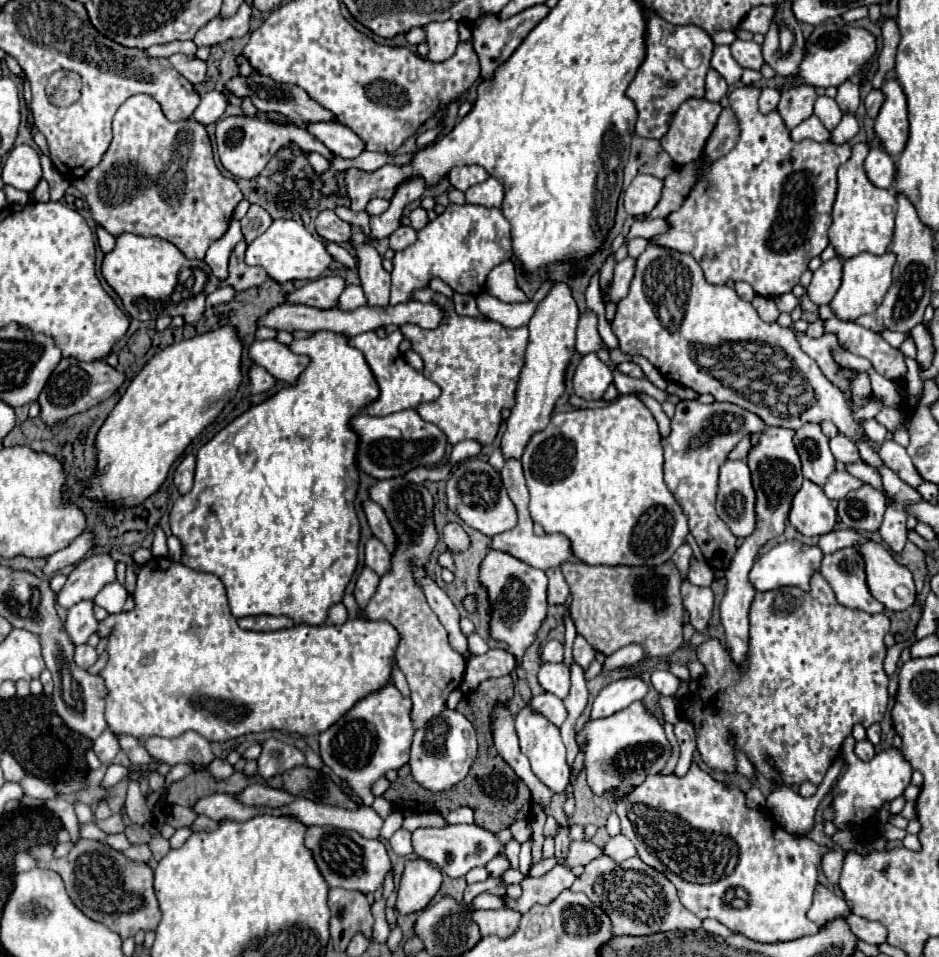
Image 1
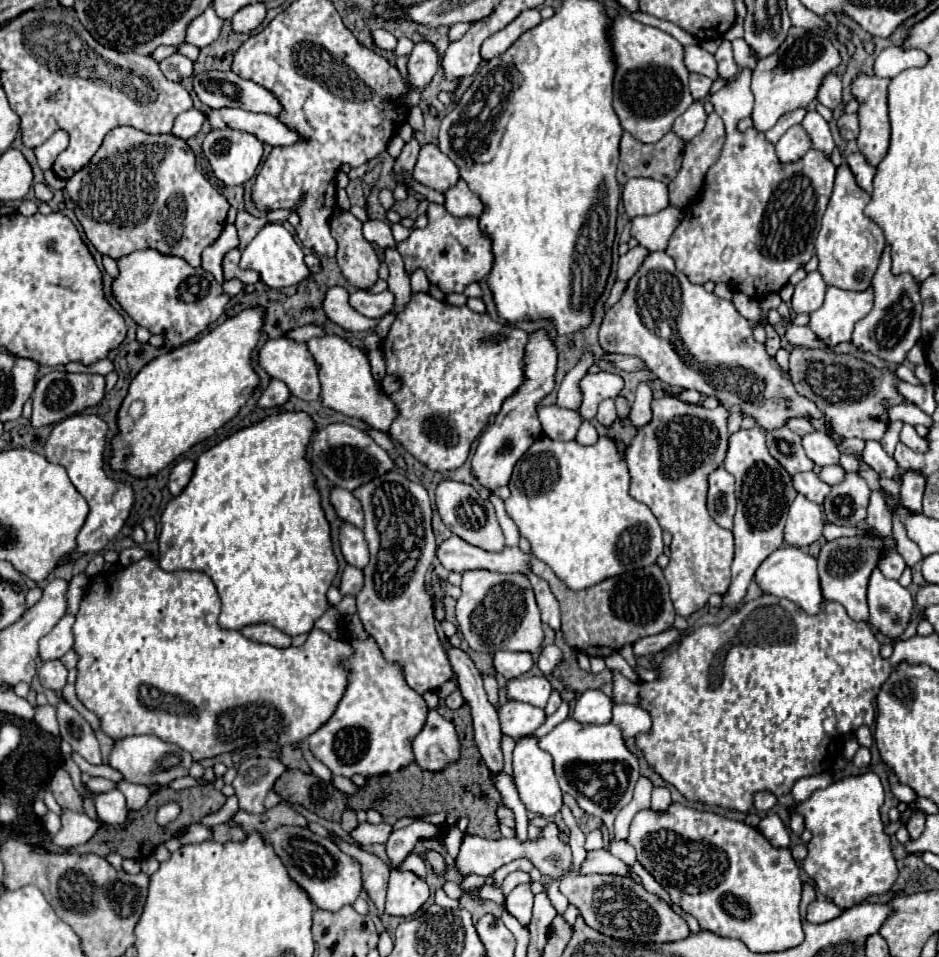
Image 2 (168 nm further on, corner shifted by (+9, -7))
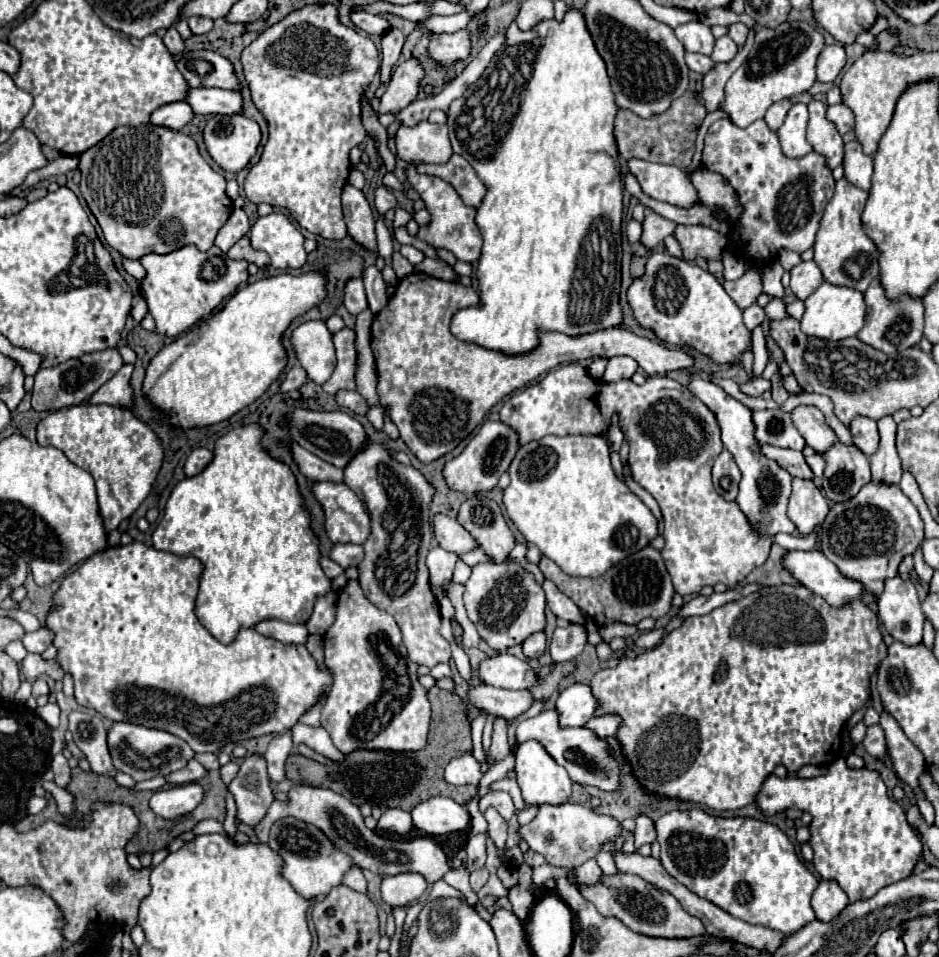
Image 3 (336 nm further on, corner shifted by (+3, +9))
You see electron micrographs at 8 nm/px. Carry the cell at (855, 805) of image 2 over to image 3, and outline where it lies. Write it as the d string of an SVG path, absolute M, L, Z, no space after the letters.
M838 758L834 764L830 764L828 772L818 778L798 778L798 776L778 778L776 774L770 774L762 782L760 792L756 794L756 804L767 817L789 808L802 808L812 814L810 822L810 834L812 834L810 846L814 850L812 864L824 880L836 880L846 892L850 902L872 898L880 888L908 878L914 866L922 860L922 842L906 822L906 812L902 810L902 806L896 800L888 798L880 774L868 768L860 770L848 768L844 758Z

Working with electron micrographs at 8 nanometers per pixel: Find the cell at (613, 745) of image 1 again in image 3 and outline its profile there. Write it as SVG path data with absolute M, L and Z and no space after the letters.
M544 710L534 718L522 720L516 726L516 740L518 740L518 744L522 744L526 740L540 742L546 748L546 752L554 758L554 762L560 764L562 768L566 768L568 776L578 784L598 786L600 790L616 790L618 788L620 764L612 758L608 744L586 728L556 728L556 712L554 710Z

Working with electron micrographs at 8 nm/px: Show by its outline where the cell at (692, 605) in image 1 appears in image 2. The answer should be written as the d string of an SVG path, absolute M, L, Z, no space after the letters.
M660 398L652 400L652 420L638 430L638 436L628 446L628 468L630 468L630 494L644 502L664 530L672 534L670 544L670 564L664 568L664 576L670 584L670 598L674 602L676 614L688 618L696 610L700 610L710 594L724 594L730 586L730 564L734 558L734 538L730 530L720 528L708 514L707 492L708 474L724 464L728 450L728 410L718 406L714 410L706 410L702 406L684 404L676 398Z

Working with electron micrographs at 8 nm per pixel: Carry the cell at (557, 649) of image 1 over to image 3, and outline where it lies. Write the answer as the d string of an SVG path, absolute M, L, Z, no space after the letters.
M568 624L566 628L556 628L550 640L550 654L554 662L574 660L586 646L586 628L584 624Z

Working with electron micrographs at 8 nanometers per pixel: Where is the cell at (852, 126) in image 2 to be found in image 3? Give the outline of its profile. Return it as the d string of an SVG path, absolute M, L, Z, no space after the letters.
M844 104L828 106L828 110L826 110L826 120L830 120L840 134L850 132L850 130L852 130L852 124L854 124L852 110L850 110L850 108L844 108Z

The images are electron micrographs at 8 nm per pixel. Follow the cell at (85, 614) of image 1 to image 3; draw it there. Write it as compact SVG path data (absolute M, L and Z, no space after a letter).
M40 628L36 632L30 632L30 634L24 634L22 638L22 644L28 652L32 654L42 654L50 644L52 644L52 632L48 632L48 628Z

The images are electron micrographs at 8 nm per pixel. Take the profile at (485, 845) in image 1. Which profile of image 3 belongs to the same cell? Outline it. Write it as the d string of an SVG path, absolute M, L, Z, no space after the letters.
M560 804L560 806L540 806L538 816L520 828L520 836L528 842L528 846L542 854L548 864L558 868L576 868L586 860L594 858L600 848L608 842L616 842L622 836L622 824L606 814L596 814L592 808L580 804Z

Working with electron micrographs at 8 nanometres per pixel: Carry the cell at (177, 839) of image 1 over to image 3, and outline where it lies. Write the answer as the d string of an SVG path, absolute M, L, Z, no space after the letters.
M292 818L278 820L272 826L268 846L284 862L280 870L282 878L286 878L292 884L292 888L306 900L326 896L334 886L340 886L342 876L352 866L352 860L348 860L344 852L336 852L336 848L332 848L332 842L318 828L312 828L310 824L300 824L300 820Z

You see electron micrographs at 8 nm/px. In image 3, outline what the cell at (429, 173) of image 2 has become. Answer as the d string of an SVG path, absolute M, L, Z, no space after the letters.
M428 120L416 126L404 126L396 130L396 152L406 162L430 162L442 164L452 156L446 124L430 124Z

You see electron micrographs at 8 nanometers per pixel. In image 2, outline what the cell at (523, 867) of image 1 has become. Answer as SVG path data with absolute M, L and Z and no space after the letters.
M504 772L496 774L494 782L496 782L496 788L502 794L504 806L510 808L514 812L514 816L516 816L516 836L520 838L520 842L526 842L526 838L528 838L528 810L526 810L524 802L520 800L514 782Z

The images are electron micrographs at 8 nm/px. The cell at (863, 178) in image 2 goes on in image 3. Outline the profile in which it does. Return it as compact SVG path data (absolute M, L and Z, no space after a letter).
M848 142L844 144L844 178L852 182L858 188L870 190L870 178L872 178L872 156L866 156L860 148L860 144Z

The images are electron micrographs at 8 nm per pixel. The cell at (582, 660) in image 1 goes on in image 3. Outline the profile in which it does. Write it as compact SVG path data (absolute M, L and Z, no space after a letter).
M509 754L504 760L492 766L481 778L476 796L483 797L489 792L492 783L505 779L507 773L515 766L515 754Z

